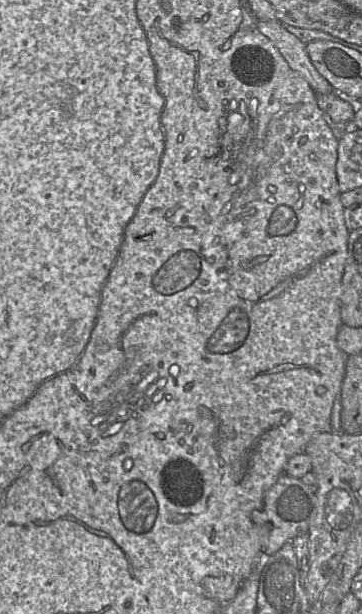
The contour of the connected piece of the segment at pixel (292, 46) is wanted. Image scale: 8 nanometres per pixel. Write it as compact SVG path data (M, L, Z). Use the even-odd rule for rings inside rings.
M279 21L257 22L258 30L279 50L289 66L303 77L317 94L335 92L333 86L317 71L309 58L305 43L286 30Z

